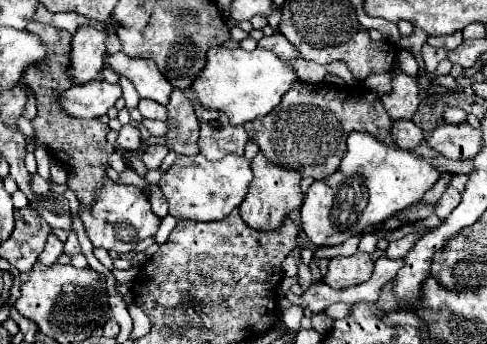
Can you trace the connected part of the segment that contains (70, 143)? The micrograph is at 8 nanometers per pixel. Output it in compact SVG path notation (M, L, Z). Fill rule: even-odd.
M29 21L29 25L25 29L33 35L37 35L47 47L47 57L41 63L33 63L33 67L27 67L25 77L23 77L23 81L31 87L35 99L37 99L37 117L31 121L31 125L35 129L37 139L41 143L45 143L49 147L51 155L55 155L69 171L69 181L67 181L69 189L75 191L75 195L81 203L91 207L95 203L95 191L101 187L101 183L107 177L105 175L107 157L113 153L113 147L105 139L109 133L109 127L105 123L101 123L99 119L69 117L57 107L57 95L73 85L65 73L67 65L69 65L71 35L63 29L43 25L37 21Z

